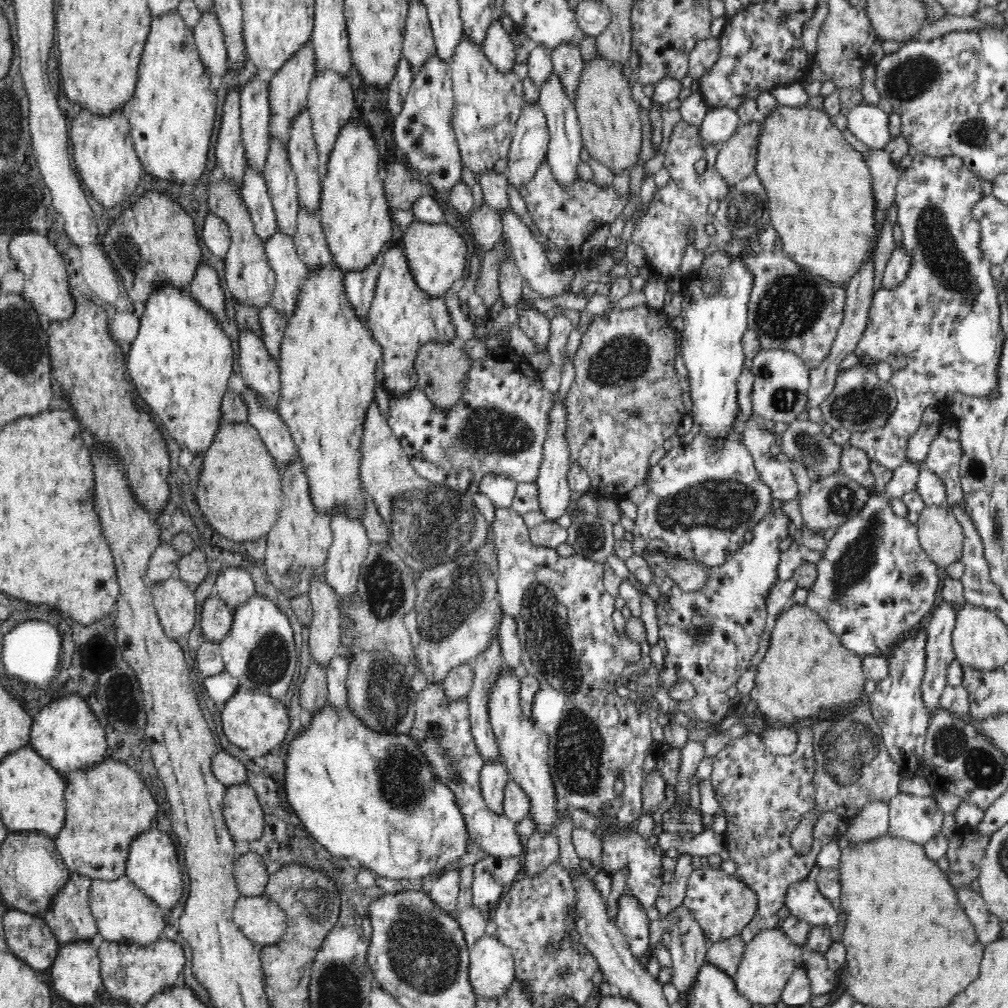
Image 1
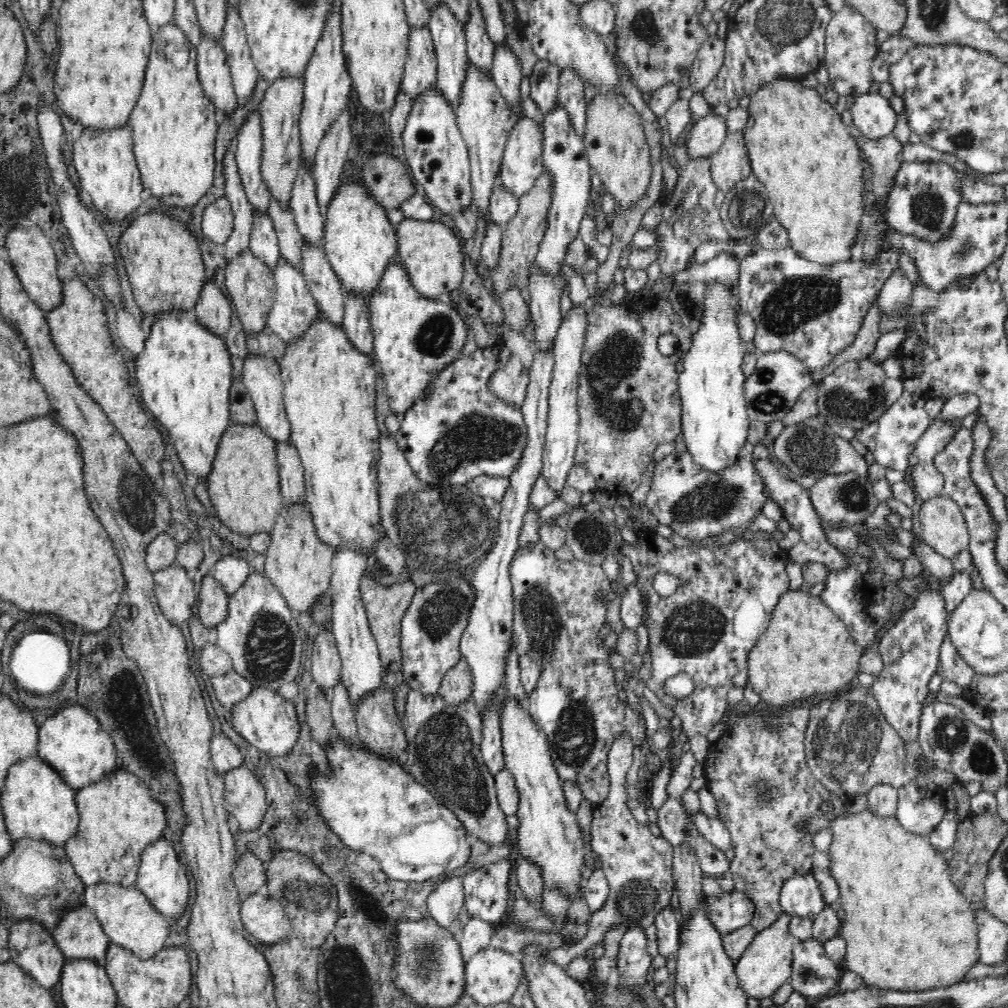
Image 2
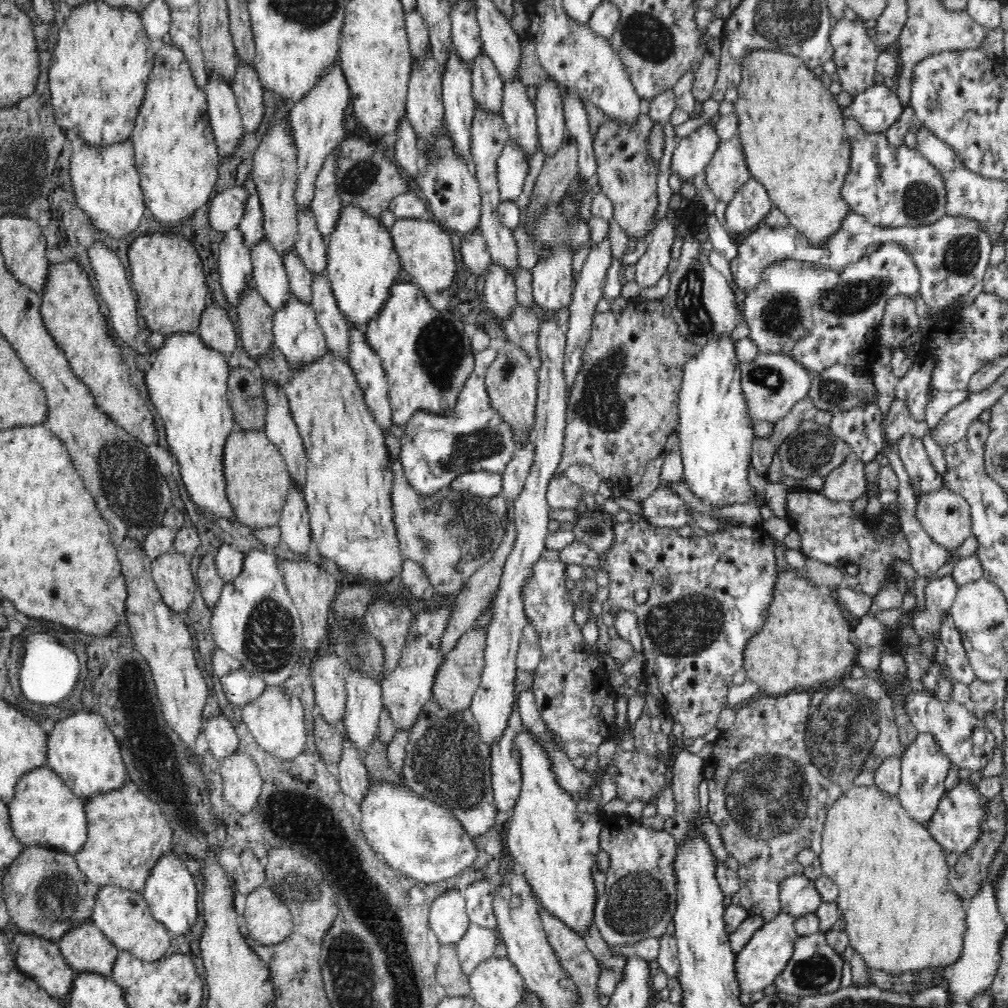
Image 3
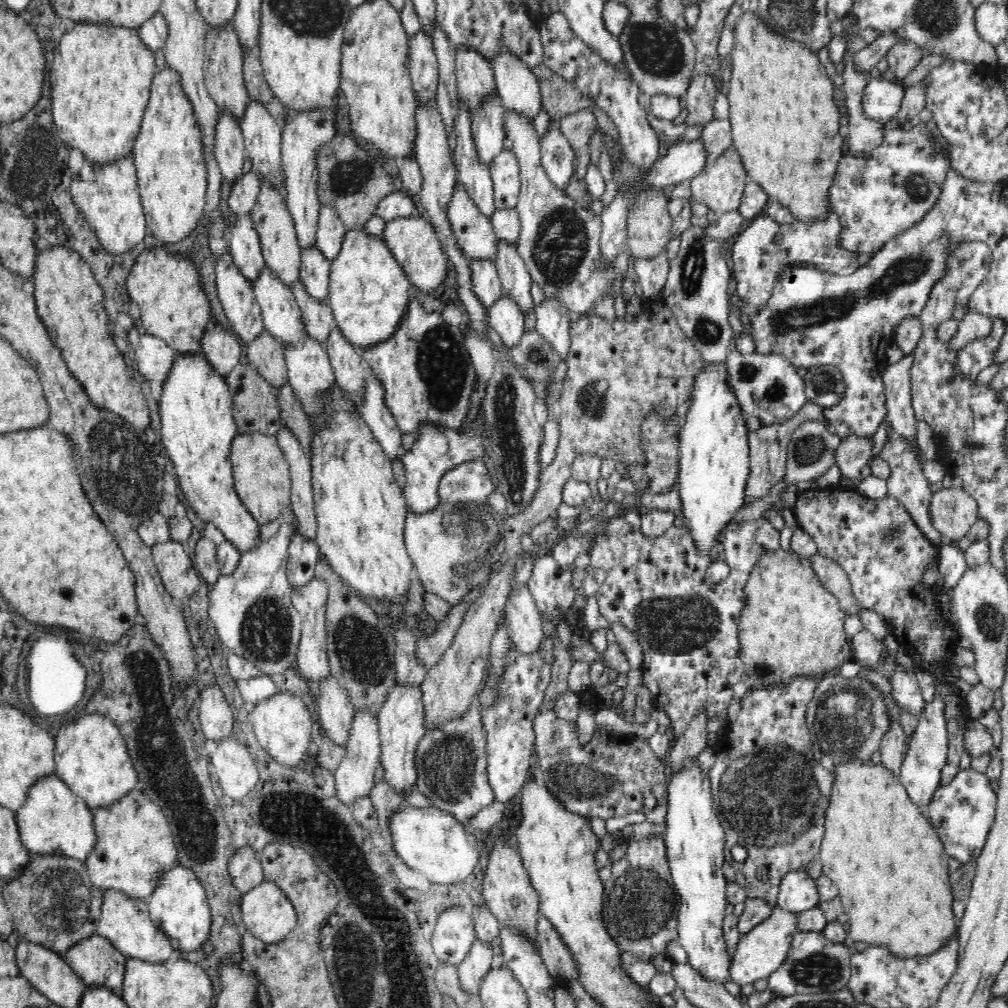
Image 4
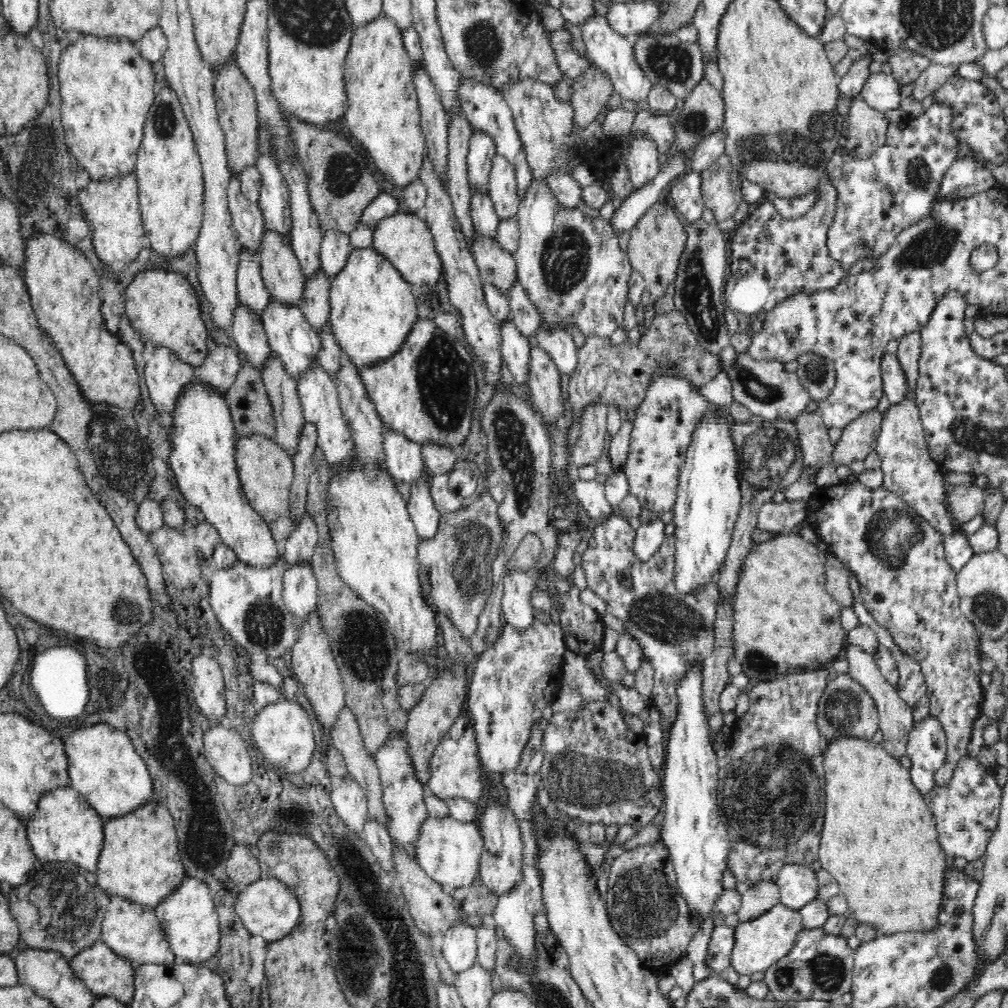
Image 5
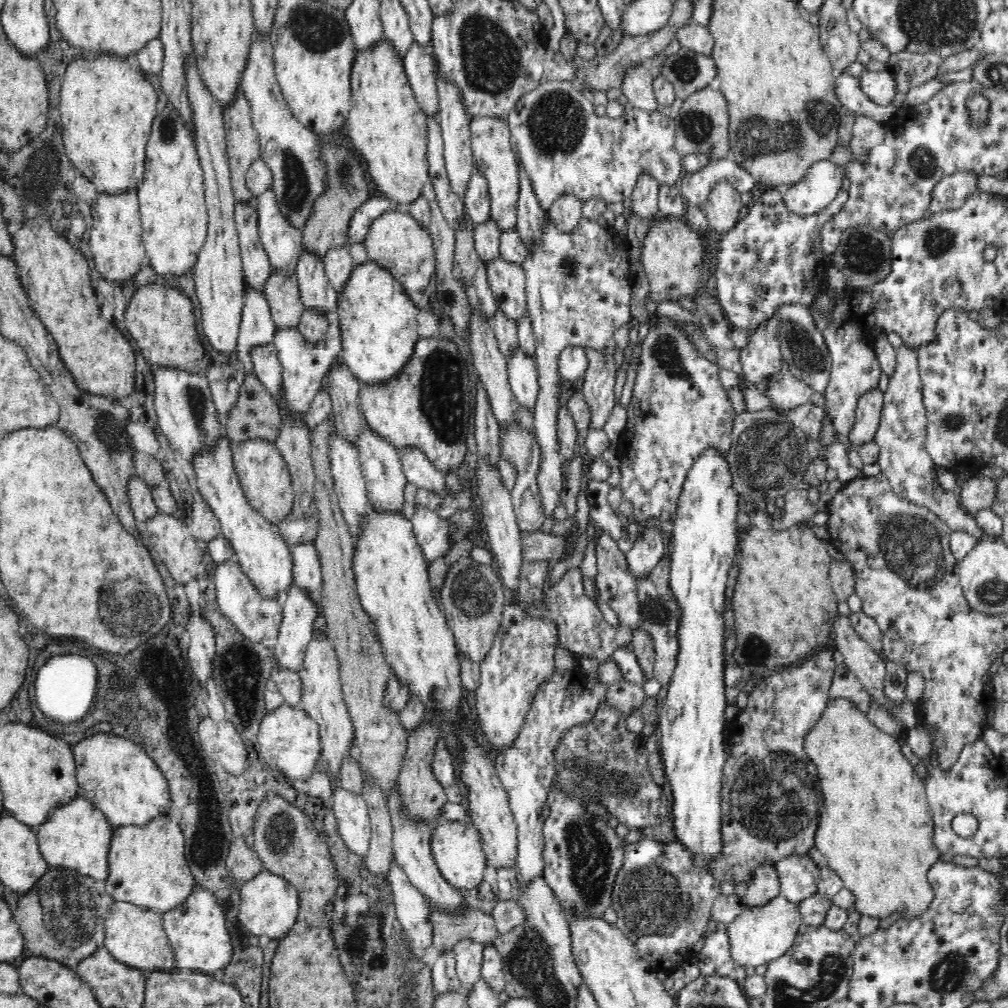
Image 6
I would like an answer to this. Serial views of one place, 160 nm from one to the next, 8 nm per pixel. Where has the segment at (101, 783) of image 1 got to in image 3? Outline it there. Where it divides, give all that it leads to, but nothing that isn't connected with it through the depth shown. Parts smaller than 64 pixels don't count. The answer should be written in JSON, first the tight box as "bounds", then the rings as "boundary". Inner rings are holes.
{"bounds":[73,780,172,891],"boundary":[[[130,780],[117,791],[88,796],[85,800],[87,838],[73,856],[78,869],[91,883],[100,887],[115,885],[141,891],[157,860],[172,851],[172,828],[160,806]]]}

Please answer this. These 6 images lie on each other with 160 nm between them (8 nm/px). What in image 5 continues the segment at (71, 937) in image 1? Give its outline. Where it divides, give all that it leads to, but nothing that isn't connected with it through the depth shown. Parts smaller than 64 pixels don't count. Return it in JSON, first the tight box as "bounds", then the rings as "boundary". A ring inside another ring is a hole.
{"bounds":[69,939,135,1004],"boundary":[[[101,939],[78,952],[69,963],[96,996],[110,996],[126,1004],[133,999],[135,968]]]}

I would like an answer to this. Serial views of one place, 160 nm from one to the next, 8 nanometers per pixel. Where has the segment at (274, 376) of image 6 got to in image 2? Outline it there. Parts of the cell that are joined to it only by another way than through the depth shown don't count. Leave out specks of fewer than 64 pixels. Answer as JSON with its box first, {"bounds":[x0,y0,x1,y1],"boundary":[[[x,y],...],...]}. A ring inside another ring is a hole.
{"bounds":[222,147,253,261],"boundary":[[[229,147],[222,159],[222,167],[224,167],[225,175],[225,197],[228,199],[233,210],[233,231],[229,239],[225,242],[228,261],[246,246],[249,246],[250,234],[253,228],[253,206],[248,200],[248,195],[244,191],[244,183],[240,177],[240,171],[237,167],[235,149]]]}

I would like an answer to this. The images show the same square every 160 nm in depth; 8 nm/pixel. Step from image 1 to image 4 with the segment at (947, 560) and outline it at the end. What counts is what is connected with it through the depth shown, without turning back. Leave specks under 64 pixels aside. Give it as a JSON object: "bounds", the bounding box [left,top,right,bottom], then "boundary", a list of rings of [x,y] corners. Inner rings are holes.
{"bounds":[928,485,979,545],"boundary":[[[943,485],[934,488],[928,515],[940,533],[940,545],[957,544],[979,519],[976,499],[970,493]]]}

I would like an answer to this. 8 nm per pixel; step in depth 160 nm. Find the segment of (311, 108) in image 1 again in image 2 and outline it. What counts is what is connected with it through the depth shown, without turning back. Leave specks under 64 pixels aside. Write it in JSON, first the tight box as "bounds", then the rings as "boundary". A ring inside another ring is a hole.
{"bounds":[312,103,352,215],"boundary":[[[347,103],[345,111],[333,121],[332,128],[326,132],[312,162],[315,192],[323,215],[341,184],[342,170],[348,160],[348,150],[352,142],[350,120],[350,105]]]}

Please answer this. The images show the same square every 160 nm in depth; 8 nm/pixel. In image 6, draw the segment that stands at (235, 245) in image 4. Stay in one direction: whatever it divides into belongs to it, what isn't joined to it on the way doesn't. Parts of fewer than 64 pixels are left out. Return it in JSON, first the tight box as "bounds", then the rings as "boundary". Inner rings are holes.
{"bounds":[237,286,276,374],"boundary":[[[246,286],[244,301],[237,338],[238,360],[246,374],[253,374],[250,350],[272,343],[276,327],[262,290]]]}

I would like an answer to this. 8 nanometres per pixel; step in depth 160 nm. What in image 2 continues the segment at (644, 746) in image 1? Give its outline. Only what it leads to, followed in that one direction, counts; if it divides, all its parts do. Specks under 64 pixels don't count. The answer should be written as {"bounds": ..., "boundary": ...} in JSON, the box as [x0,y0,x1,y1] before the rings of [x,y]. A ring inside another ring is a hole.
{"bounds":[510,540,648,805],"boundary":[[[538,540],[536,543],[526,544],[525,546],[520,546],[517,550],[517,554],[513,556],[512,562],[510,562],[510,581],[512,581],[513,586],[513,602],[514,602],[514,613],[513,613],[513,639],[515,640],[515,649],[518,654],[530,656],[530,659],[538,664],[541,670],[541,676],[539,677],[538,685],[535,685],[535,689],[530,692],[527,696],[526,707],[529,715],[535,724],[543,731],[547,736],[548,743],[550,744],[551,759],[553,760],[554,769],[558,773],[558,777],[562,782],[564,781],[576,781],[578,783],[578,789],[580,789],[580,794],[582,799],[586,799],[594,805],[599,805],[601,802],[606,800],[609,795],[609,774],[607,773],[607,754],[612,747],[612,744],[624,733],[629,734],[630,741],[632,742],[633,748],[638,748],[640,750],[646,749],[646,744],[648,743],[648,735],[646,733],[646,722],[643,715],[636,714],[634,712],[634,718],[630,720],[626,714],[630,712],[630,707],[628,704],[624,704],[622,699],[618,698],[618,690],[616,689],[615,682],[615,672],[610,663],[610,656],[616,653],[616,647],[610,647],[605,645],[605,642],[598,633],[600,629],[607,622],[607,609],[608,604],[604,602],[605,597],[611,592],[610,580],[606,577],[604,570],[601,566],[588,564],[587,562],[578,560],[574,558],[572,561],[559,561],[554,555],[554,551],[549,549],[542,541]],[[601,589],[601,601],[597,602],[597,592]],[[607,605],[607,607],[606,607]],[[614,712],[618,716],[626,716],[626,718],[612,718],[609,714]]]}

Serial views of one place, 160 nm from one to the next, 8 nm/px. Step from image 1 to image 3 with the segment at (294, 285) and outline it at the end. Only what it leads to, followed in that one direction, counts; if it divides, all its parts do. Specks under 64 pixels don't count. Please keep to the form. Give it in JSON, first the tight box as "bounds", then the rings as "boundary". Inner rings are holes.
{"bounds":[273,288,327,370],"boundary":[[[289,288],[289,300],[280,308],[273,311],[273,346],[279,348],[281,355],[290,363],[292,370],[298,367],[308,366],[309,363],[316,362],[318,358],[326,354],[327,344],[321,326],[318,324],[315,310],[310,304],[304,303]]]}

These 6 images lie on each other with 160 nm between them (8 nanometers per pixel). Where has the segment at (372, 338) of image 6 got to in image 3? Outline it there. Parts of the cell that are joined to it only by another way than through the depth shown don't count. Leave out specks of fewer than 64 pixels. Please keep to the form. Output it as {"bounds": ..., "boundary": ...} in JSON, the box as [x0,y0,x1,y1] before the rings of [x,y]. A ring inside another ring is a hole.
{"bounds":[325,207,403,326],"boundary":[[[358,207],[341,208],[337,226],[329,235],[325,272],[339,310],[347,316],[348,323],[356,326],[367,326],[380,314],[393,284],[403,275],[401,261],[388,229],[380,218],[372,217]]]}

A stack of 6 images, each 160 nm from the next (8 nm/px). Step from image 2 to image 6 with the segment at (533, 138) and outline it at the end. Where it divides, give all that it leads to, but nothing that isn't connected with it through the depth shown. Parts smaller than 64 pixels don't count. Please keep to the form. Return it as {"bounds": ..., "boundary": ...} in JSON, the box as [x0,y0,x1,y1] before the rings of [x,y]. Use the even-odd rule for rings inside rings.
{"bounds":[470,117,519,231],"boundary":[[[494,117],[472,118],[470,125],[470,147],[480,171],[489,185],[491,218],[500,231],[515,228],[517,220],[517,198],[519,196],[519,177],[517,153],[510,143],[511,133],[507,120]]]}

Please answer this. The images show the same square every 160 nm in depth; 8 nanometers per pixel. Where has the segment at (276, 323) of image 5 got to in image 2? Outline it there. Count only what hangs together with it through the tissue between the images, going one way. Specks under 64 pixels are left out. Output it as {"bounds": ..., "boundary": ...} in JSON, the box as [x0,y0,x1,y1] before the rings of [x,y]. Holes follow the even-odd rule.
{"bounds":[249,211,279,270],"boundary":[[[267,211],[252,212],[253,228],[250,234],[249,248],[256,259],[262,261],[271,270],[277,267],[279,242],[275,231],[273,220]]]}

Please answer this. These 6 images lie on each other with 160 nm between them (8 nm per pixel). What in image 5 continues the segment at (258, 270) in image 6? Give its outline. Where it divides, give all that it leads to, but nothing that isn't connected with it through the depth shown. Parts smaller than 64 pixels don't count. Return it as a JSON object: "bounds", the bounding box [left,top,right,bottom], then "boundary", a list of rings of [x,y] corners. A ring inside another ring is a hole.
{"bounds":[228,170,264,253],"boundary":[[[230,170],[231,180],[228,184],[229,211],[233,220],[233,227],[238,232],[238,240],[243,248],[250,248],[257,253],[264,232],[263,213],[259,203],[252,203],[242,195],[239,176]]]}

